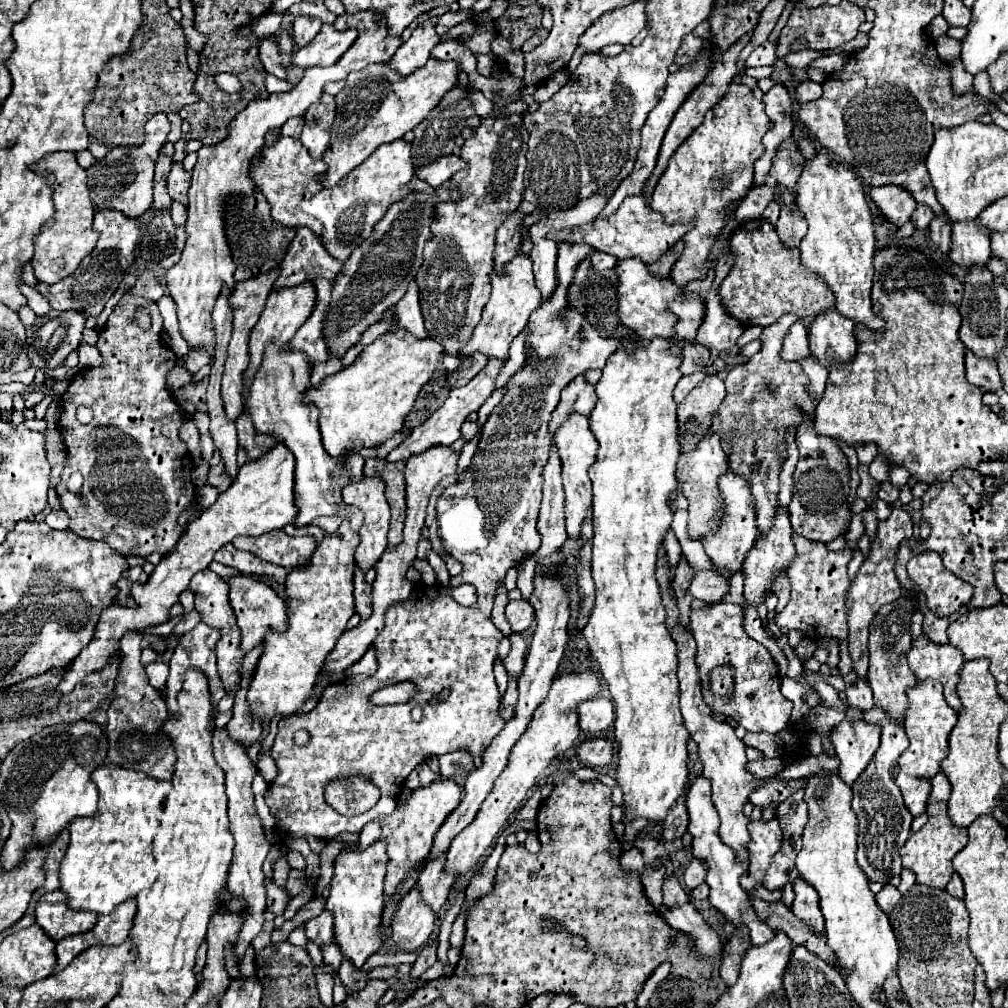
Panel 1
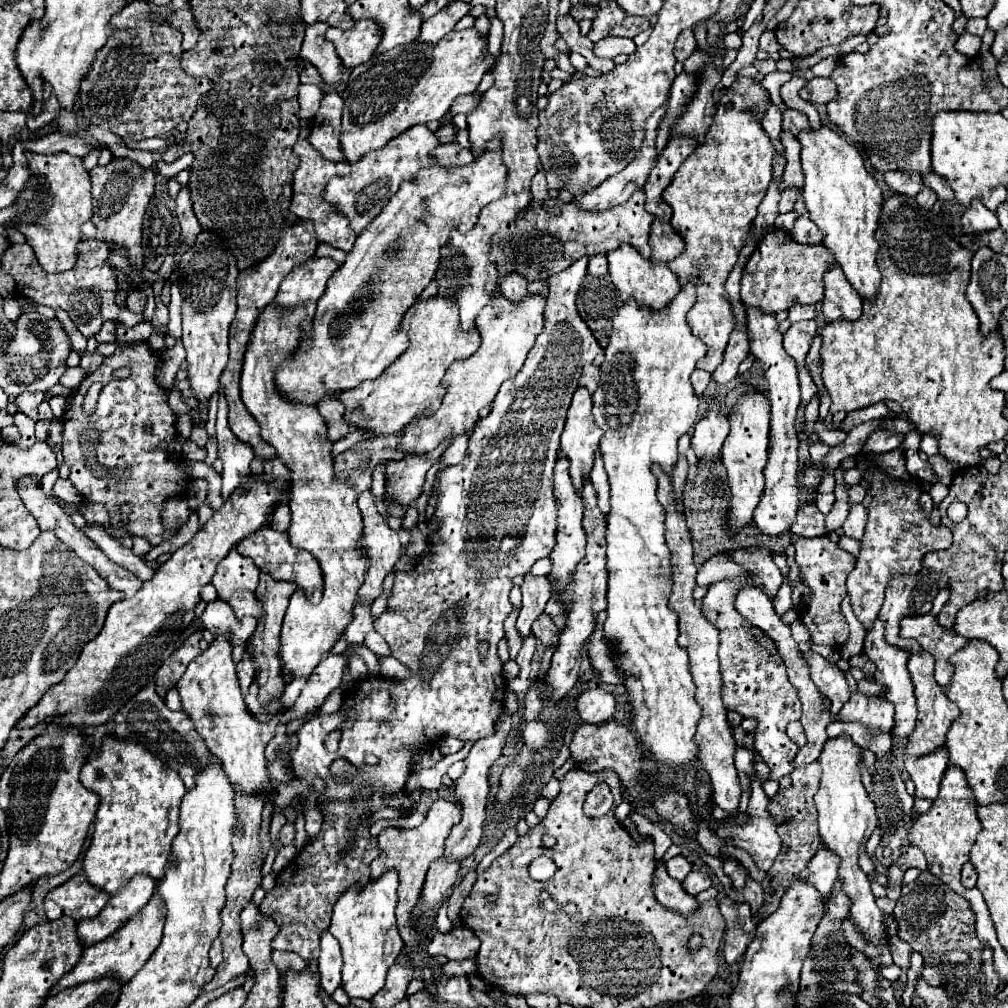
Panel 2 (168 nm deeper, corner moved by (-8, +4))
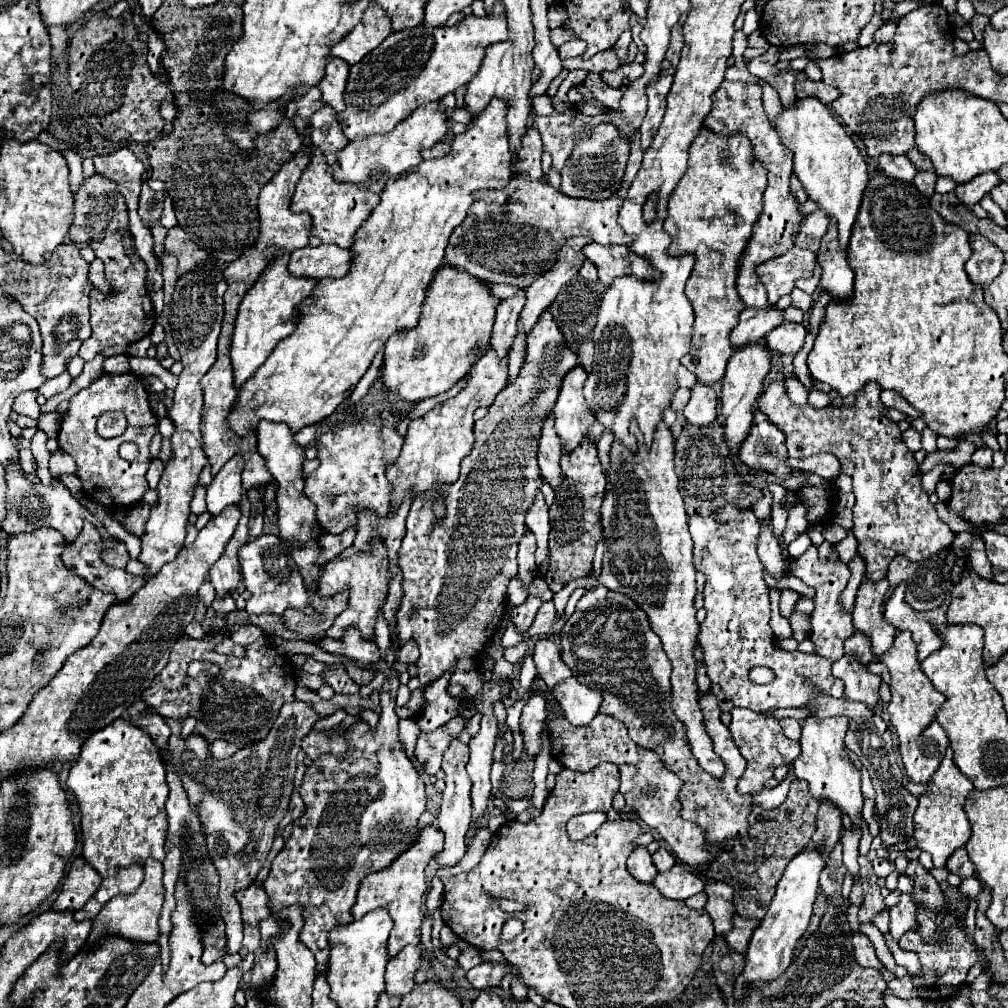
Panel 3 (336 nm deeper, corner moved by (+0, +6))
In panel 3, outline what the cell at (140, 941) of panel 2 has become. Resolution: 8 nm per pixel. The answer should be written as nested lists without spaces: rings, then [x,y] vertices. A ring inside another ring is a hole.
[[[148,860],[144,864],[144,882],[136,888],[132,894],[120,894],[114,896],[94,918],[94,928],[90,932],[90,938],[100,938],[102,934],[124,934],[130,940],[140,940],[140,942],[156,942],[160,938],[158,930],[158,918],[162,912],[162,902],[164,902],[164,884],[162,884],[162,862],[158,860]]]

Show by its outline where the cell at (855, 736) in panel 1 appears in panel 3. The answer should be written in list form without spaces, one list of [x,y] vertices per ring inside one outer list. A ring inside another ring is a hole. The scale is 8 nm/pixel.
[[[842,656],[832,664],[832,674],[836,678],[842,678],[846,688],[846,698],[864,702],[868,708],[874,710],[878,704],[878,688],[882,678],[878,674],[872,674],[864,664],[856,660],[856,656]]]

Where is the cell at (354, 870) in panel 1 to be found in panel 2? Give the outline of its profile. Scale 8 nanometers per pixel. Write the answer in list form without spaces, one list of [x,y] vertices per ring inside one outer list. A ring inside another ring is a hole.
[[[392,868],[380,878],[370,878],[362,888],[350,886],[336,902],[330,922],[330,932],[342,948],[342,986],[350,998],[370,1000],[386,980],[388,968],[394,964],[396,954],[402,952],[404,942],[396,924],[396,888],[398,872]]]

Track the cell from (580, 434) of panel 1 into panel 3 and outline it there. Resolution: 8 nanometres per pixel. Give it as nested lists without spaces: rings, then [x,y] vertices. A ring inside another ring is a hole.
[[[580,364],[572,368],[562,378],[558,400],[554,404],[556,414],[556,432],[562,438],[566,450],[572,450],[580,444],[580,440],[588,434],[588,428],[594,422],[592,410],[586,406],[582,384],[586,380],[586,372]]]

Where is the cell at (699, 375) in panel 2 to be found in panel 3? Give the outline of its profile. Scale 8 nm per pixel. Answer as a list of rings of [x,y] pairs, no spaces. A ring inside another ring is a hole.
[[[680,366],[680,368],[678,368],[678,372],[676,372],[676,380],[678,380],[678,386],[692,388],[692,384],[696,382],[696,376],[694,376],[694,374],[692,374],[688,368]]]

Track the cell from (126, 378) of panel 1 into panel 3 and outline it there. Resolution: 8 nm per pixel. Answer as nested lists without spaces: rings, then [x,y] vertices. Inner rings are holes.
[[[102,374],[100,380],[92,382],[86,390],[80,390],[70,400],[70,410],[62,418],[58,444],[60,450],[68,452],[78,464],[78,478],[82,480],[84,492],[102,502],[108,510],[120,510],[134,506],[142,500],[144,490],[148,488],[146,470],[148,470],[148,444],[158,428],[158,422],[148,404],[148,392],[142,380],[136,374]],[[108,410],[122,410],[128,418],[128,428],[122,436],[104,440],[96,434],[96,420]],[[122,442],[134,442],[140,448],[140,454],[134,460],[122,460],[118,456],[118,446]]]

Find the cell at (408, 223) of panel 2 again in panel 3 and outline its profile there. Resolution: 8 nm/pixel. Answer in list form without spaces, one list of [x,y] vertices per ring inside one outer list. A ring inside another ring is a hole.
[[[492,98],[484,112],[468,124],[466,132],[454,136],[448,156],[424,160],[420,170],[388,180],[380,204],[364,222],[364,228],[356,232],[350,272],[344,278],[324,278],[318,282],[314,292],[316,298],[308,300],[308,304],[300,308],[300,322],[296,330],[274,348],[268,360],[256,370],[256,376],[248,378],[248,382],[240,386],[236,404],[228,414],[228,426],[236,432],[236,436],[246,436],[250,432],[256,434],[260,420],[284,422],[290,426],[292,434],[300,432],[304,426],[322,422],[352,394],[354,386],[366,374],[386,340],[394,332],[414,328],[418,324],[426,290],[436,270],[442,266],[452,230],[466,218],[466,212],[472,206],[472,192],[482,188],[502,190],[512,178],[512,152],[508,144],[506,114],[508,102],[502,98]]]

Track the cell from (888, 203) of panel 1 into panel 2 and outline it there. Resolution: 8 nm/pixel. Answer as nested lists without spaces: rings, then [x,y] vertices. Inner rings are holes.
[[[888,172],[884,174],[884,182],[898,194],[912,196],[912,198],[924,188],[922,176],[916,172]]]

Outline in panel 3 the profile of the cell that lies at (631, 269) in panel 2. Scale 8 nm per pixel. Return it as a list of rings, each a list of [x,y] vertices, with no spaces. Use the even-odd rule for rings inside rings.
[[[590,242],[582,248],[582,254],[596,266],[598,280],[604,286],[610,286],[610,282],[620,274],[632,274],[642,280],[660,278],[660,272],[656,272],[646,258],[634,254],[628,246],[600,246]]]

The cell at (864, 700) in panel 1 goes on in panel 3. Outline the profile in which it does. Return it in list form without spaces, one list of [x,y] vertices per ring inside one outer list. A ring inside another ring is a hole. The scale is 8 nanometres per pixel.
[[[856,632],[846,640],[846,654],[856,654],[862,664],[868,664],[872,660],[872,642],[862,632]]]

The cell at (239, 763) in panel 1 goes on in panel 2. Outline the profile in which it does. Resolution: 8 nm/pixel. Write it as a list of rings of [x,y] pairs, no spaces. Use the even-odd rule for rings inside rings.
[[[218,634],[210,646],[198,654],[186,668],[184,676],[178,682],[178,694],[182,700],[182,710],[188,712],[188,716],[194,722],[194,728],[198,734],[206,740],[208,750],[220,758],[224,772],[228,774],[232,786],[242,790],[242,796],[262,796],[266,800],[262,810],[262,826],[260,826],[260,842],[262,842],[262,858],[268,856],[268,850],[272,846],[270,840],[270,816],[272,816],[272,784],[266,770],[266,758],[264,750],[268,742],[276,734],[276,726],[280,724],[280,714],[272,718],[270,722],[258,722],[254,714],[248,710],[240,688],[238,688],[238,676],[236,666],[232,662],[232,646],[226,640],[224,634]]]

